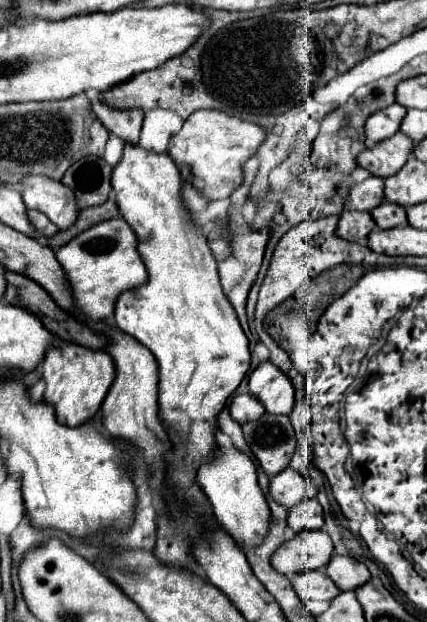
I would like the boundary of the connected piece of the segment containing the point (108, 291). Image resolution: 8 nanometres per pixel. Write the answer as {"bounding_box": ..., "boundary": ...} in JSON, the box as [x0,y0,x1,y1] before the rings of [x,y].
{"bounding_box":[57,218,147,320],"boundary":[[[123,218],[95,224],[57,250],[57,260],[71,284],[77,310],[91,320],[113,318],[115,302],[123,290],[133,290],[147,282],[147,268],[137,250],[139,238]]]}

